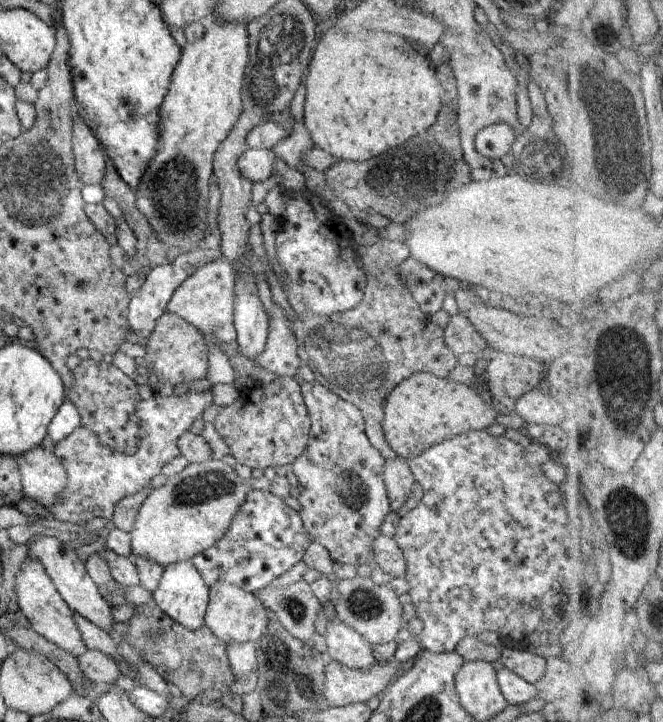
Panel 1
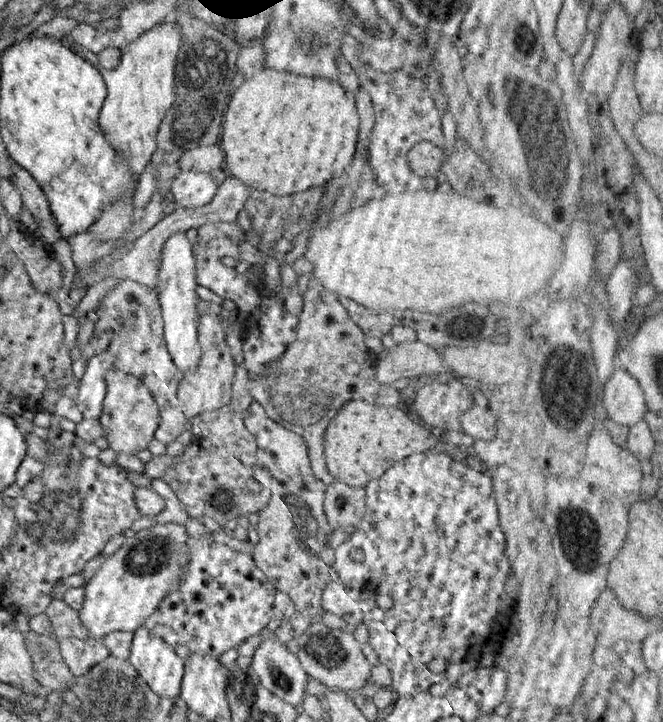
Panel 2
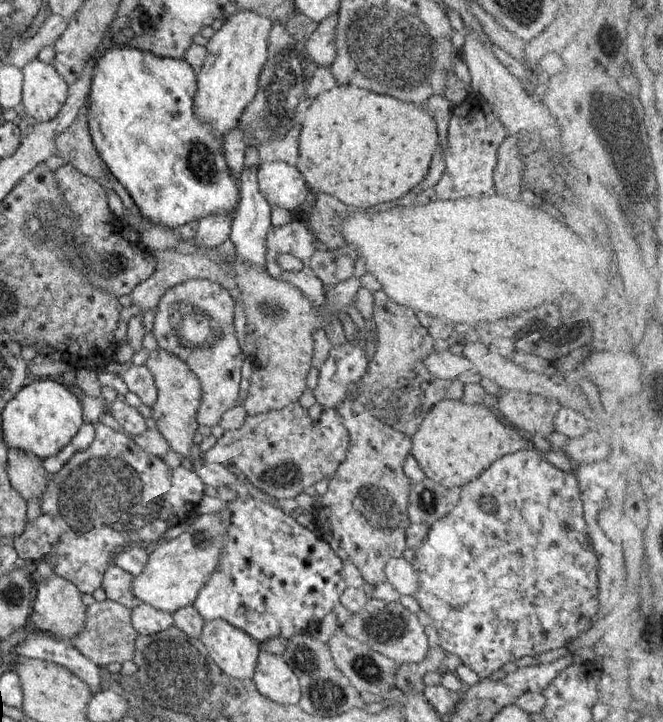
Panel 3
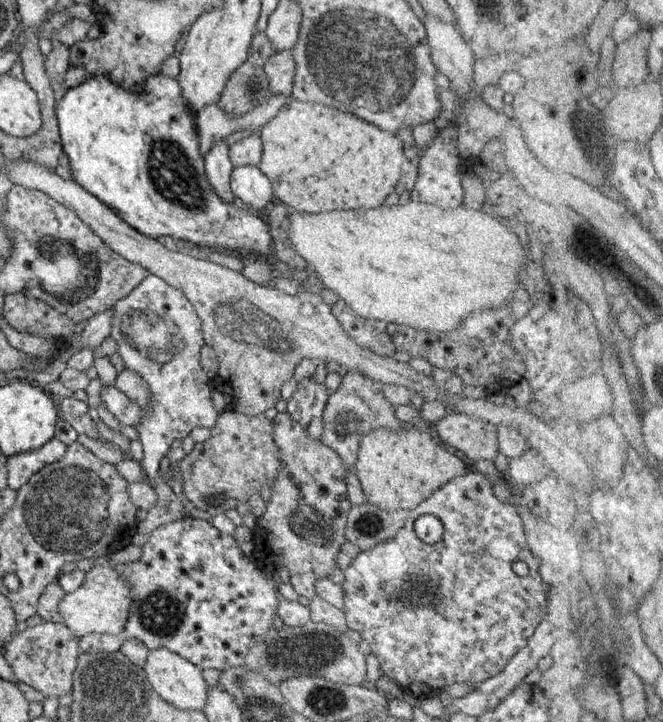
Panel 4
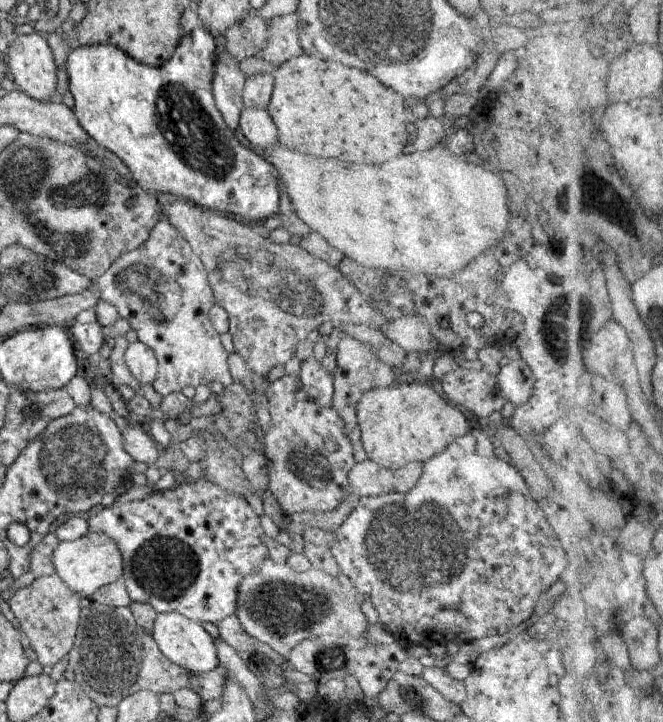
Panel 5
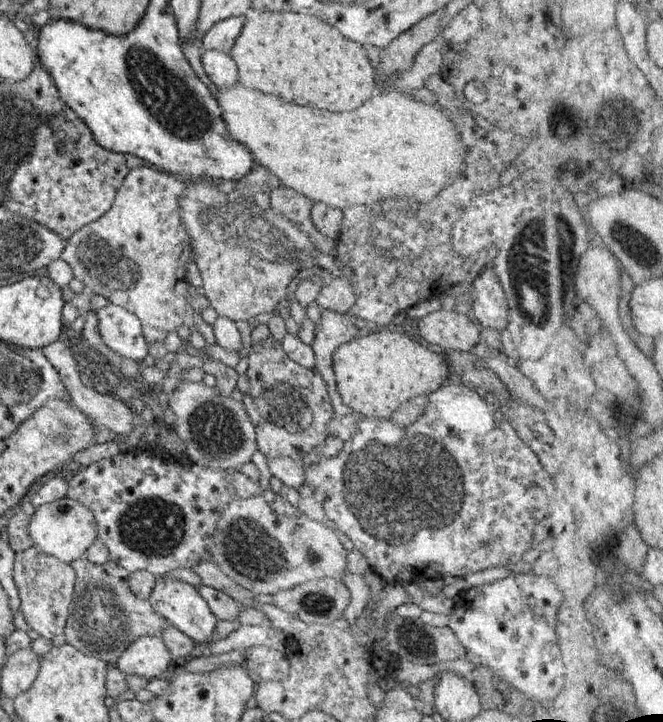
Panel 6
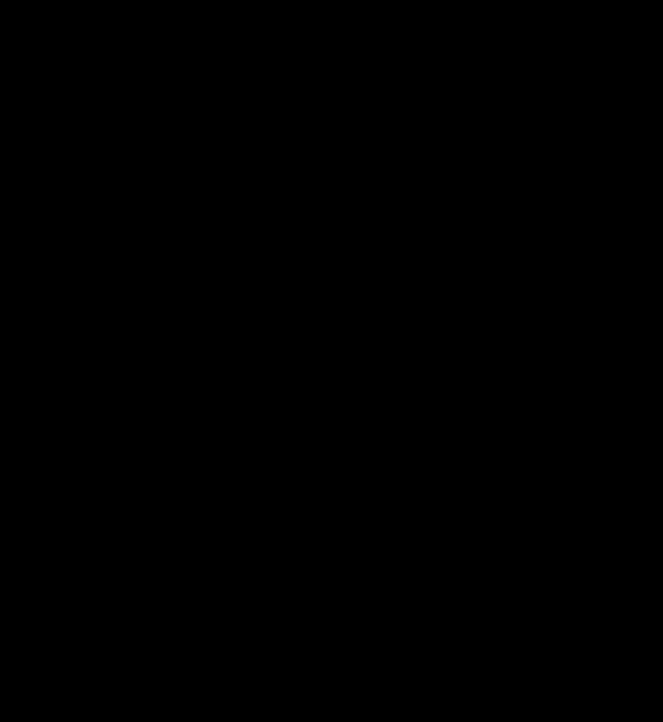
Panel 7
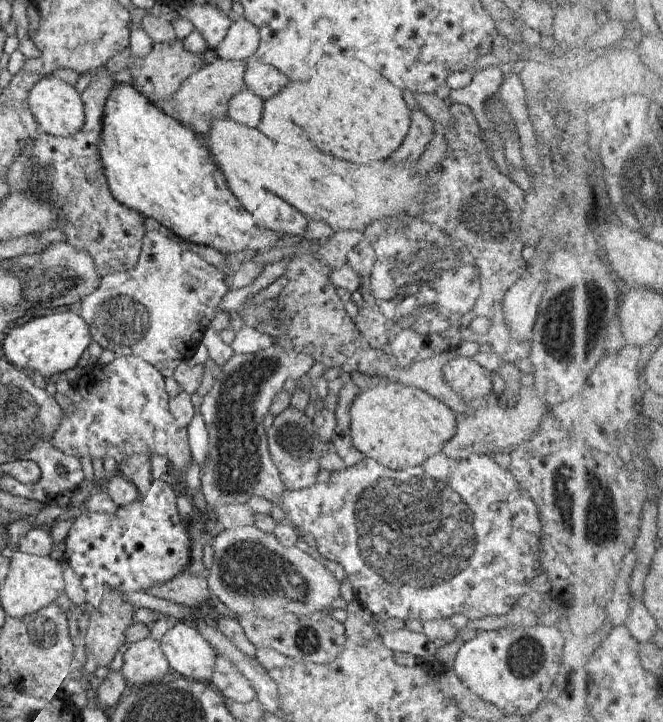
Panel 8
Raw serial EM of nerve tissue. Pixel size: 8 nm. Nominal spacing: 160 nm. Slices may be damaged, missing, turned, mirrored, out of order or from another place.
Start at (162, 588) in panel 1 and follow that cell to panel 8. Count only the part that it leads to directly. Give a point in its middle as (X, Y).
(188, 652)

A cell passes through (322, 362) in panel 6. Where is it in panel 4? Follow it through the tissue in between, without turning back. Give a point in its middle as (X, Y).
(358, 407)

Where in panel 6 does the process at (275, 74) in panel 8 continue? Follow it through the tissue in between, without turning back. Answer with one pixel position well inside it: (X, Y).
(223, 35)

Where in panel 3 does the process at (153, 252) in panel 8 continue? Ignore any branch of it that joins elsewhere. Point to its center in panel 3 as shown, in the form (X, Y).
(195, 320)

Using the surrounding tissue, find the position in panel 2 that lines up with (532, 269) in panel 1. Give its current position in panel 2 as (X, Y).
(469, 288)

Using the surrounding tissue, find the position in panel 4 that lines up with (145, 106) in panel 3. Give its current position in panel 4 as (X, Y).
(119, 117)

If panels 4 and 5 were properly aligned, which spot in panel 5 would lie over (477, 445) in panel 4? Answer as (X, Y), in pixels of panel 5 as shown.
(489, 399)

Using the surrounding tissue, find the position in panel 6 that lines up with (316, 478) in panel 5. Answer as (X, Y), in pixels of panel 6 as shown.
(305, 426)

